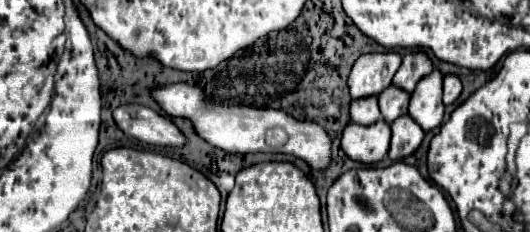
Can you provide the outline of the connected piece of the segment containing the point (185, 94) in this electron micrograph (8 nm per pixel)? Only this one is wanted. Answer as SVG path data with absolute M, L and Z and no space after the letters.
M176 83L152 91L154 99L170 117L186 117L192 121L196 133L210 145L228 153L286 153L304 159L314 169L324 169L330 163L330 137L310 121L296 121L278 109L258 109L248 105L220 105L206 103L206 95L196 85Z

